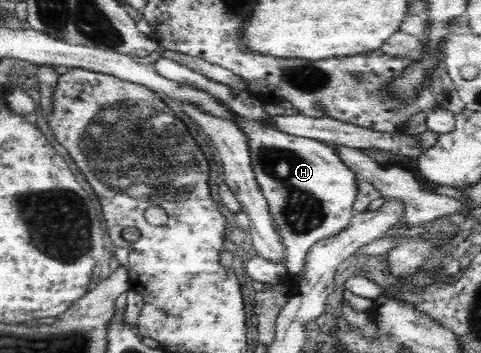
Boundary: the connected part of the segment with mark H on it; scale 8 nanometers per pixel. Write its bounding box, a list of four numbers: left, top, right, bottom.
[152,57,359,273]

